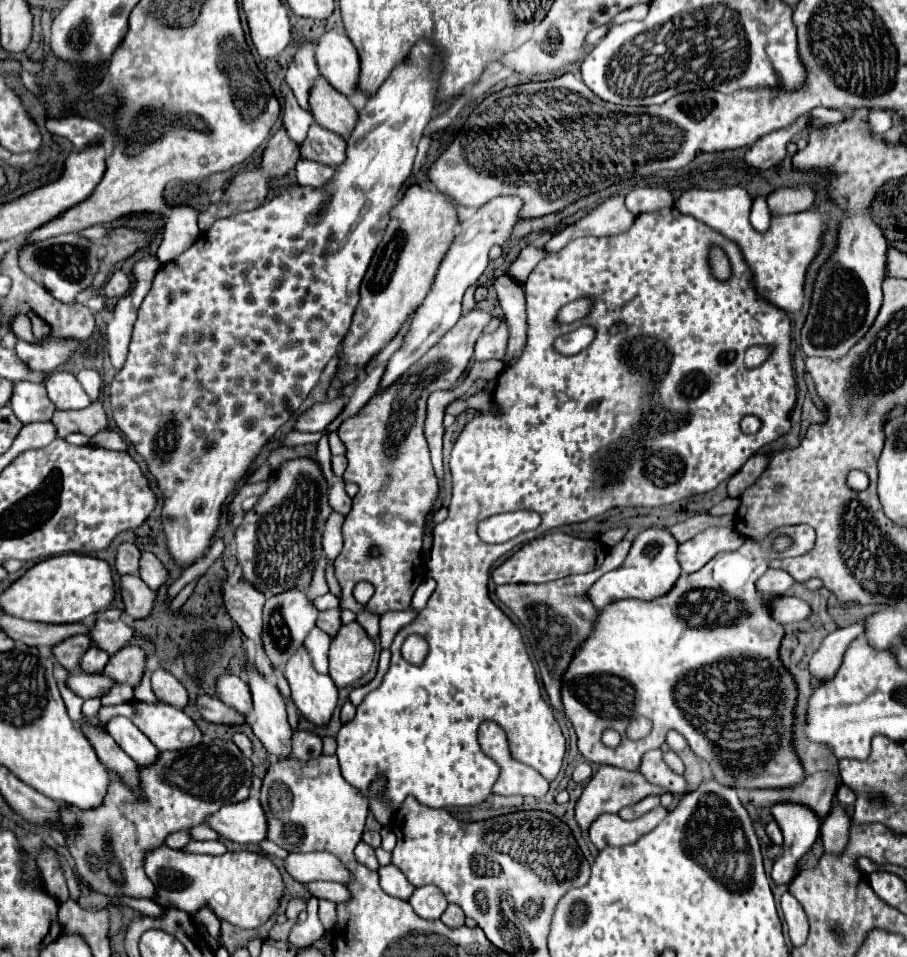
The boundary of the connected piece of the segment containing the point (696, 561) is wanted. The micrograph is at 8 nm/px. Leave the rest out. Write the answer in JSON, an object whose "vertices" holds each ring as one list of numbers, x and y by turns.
{"vertices":[[706,529,678,547,678,561,684,573,702,569,716,553,738,551,744,537,736,529]]}

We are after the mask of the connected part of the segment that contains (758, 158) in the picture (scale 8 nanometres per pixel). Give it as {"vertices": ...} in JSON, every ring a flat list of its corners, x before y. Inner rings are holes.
{"vertices":[[810,115,802,117,796,125,788,127,788,129,782,129,782,131,776,131,776,133,770,133,768,137,762,137,760,141,756,141,752,147,748,147,746,155,744,155,744,161,750,165,750,167,756,167,756,169,772,169,774,165,780,165,786,157,786,143,792,135,796,135,798,131,806,131,809,129,809,123,811,120]]}

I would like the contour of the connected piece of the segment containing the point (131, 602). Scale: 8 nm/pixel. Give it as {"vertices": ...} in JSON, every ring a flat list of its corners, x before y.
{"vertices":[[138,575,120,577,120,595,126,605,126,613,134,619,146,617,154,605,154,591]]}

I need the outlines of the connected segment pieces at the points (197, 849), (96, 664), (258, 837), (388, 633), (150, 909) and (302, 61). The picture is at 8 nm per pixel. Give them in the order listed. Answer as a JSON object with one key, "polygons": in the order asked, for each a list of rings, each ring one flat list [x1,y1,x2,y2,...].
{"polygons":[[[190,841,186,847,182,847,182,851,186,853,212,853,212,855,220,855,226,851,222,841]],[[90,647,84,655,82,655,82,659,80,659,80,669,84,671,84,673,102,673,102,669,106,667,106,663,108,663,108,653,104,653,102,649,98,649,98,647]],[[248,797,240,805,224,805,220,811,208,815,204,825,212,827,220,839,228,839,234,843,260,843,266,839,266,821,260,801,256,797]],[[410,609,400,611,400,613,386,613,384,617,380,617,380,645,382,645,382,649,388,649,394,639,394,633,400,631,400,627,408,625,414,617,416,617,416,613]],[[124,897,122,903,126,903,128,907,135,907,136,911,150,917,161,917,164,913,164,909,160,905,147,899]],[[306,41,298,49,286,71,286,81,304,109,308,109,308,89,312,87,316,75,318,75,318,67,314,61,314,43]]]}

